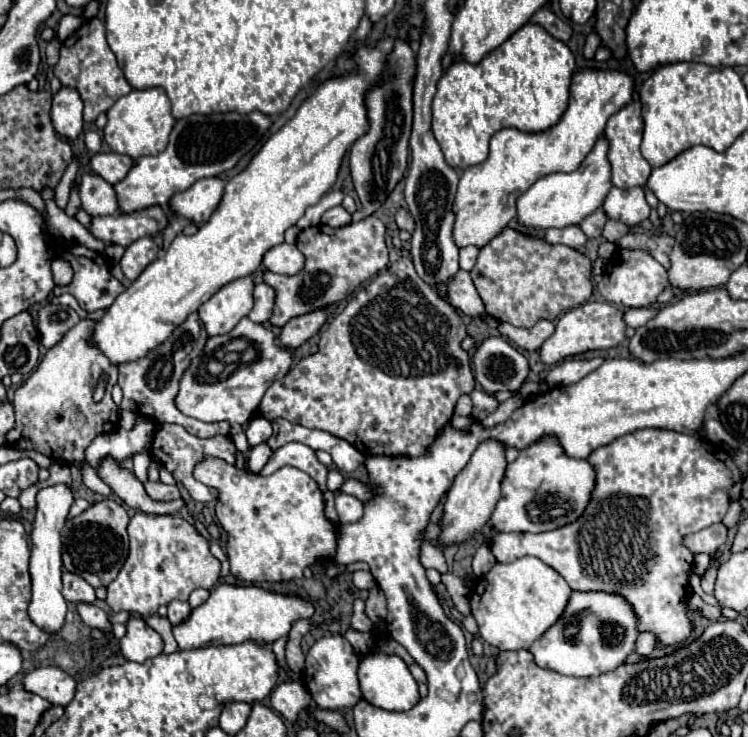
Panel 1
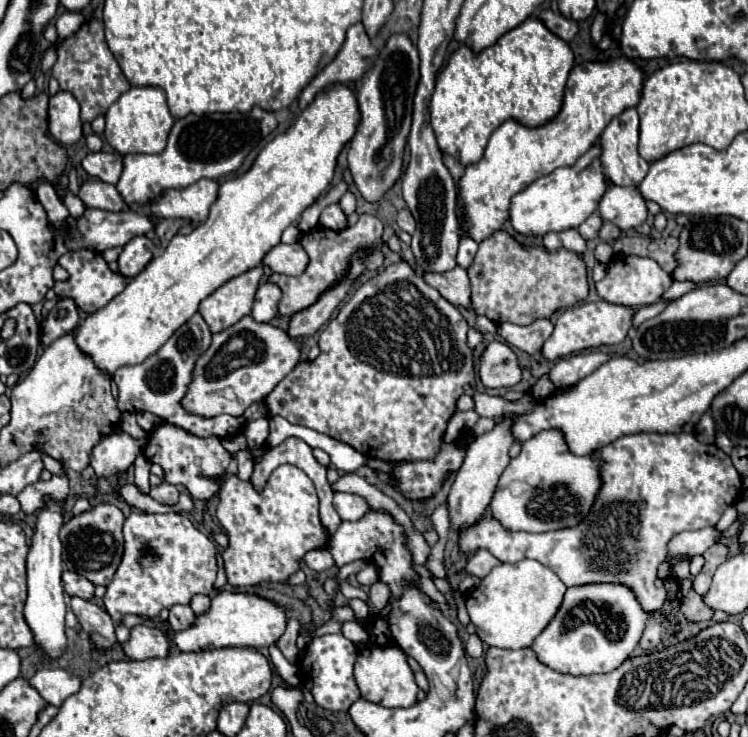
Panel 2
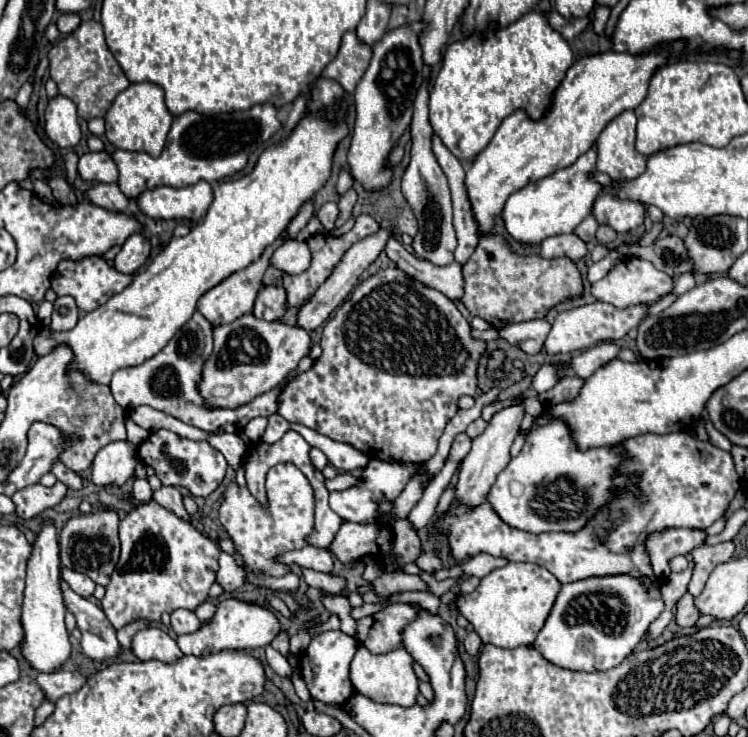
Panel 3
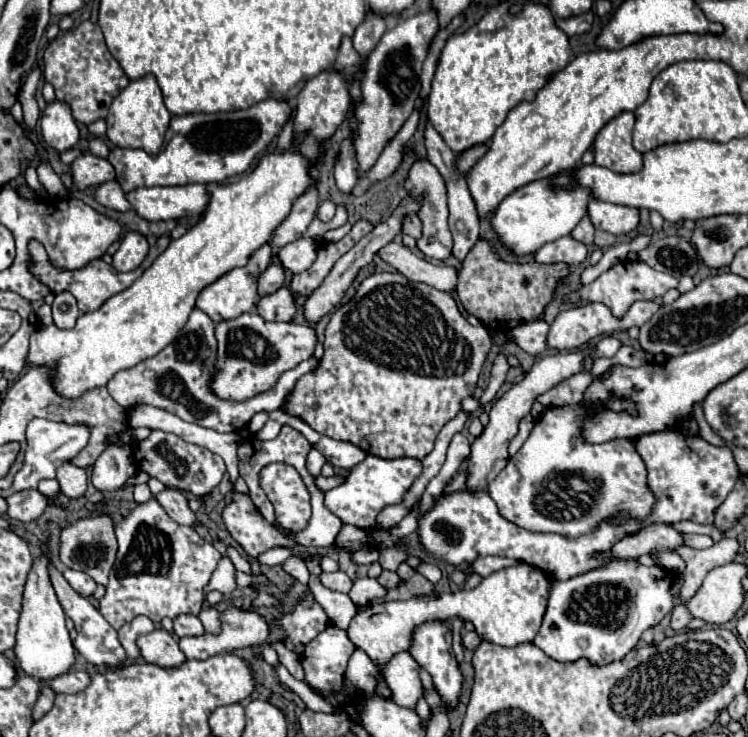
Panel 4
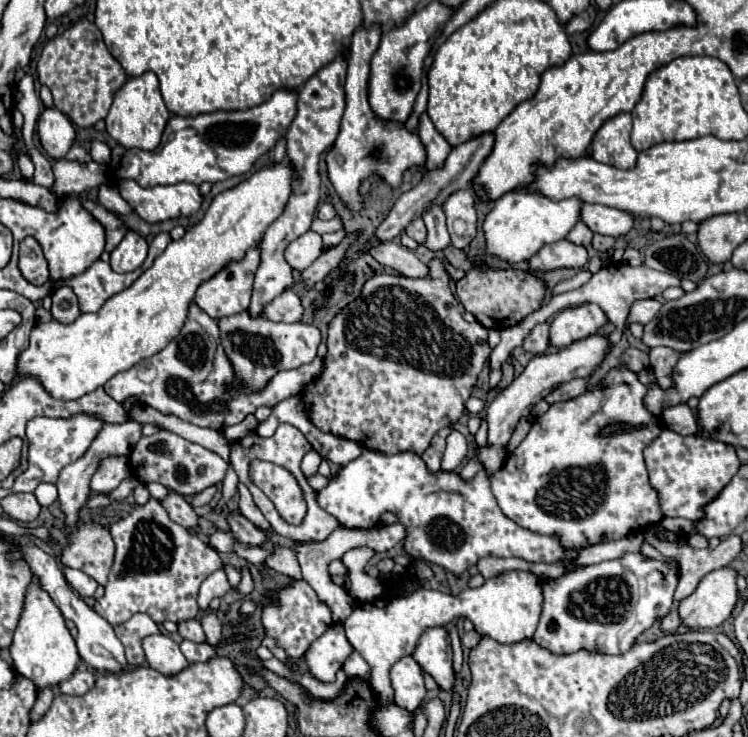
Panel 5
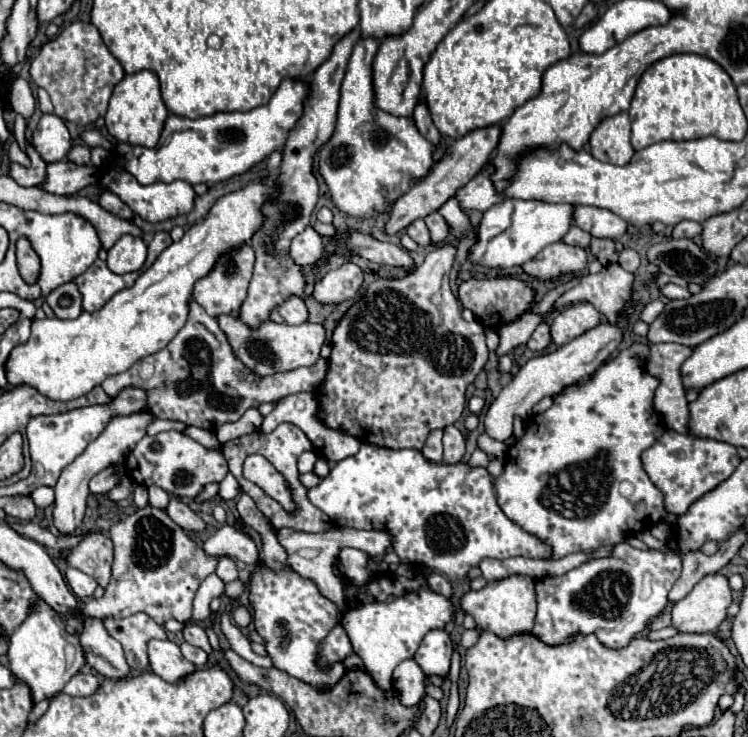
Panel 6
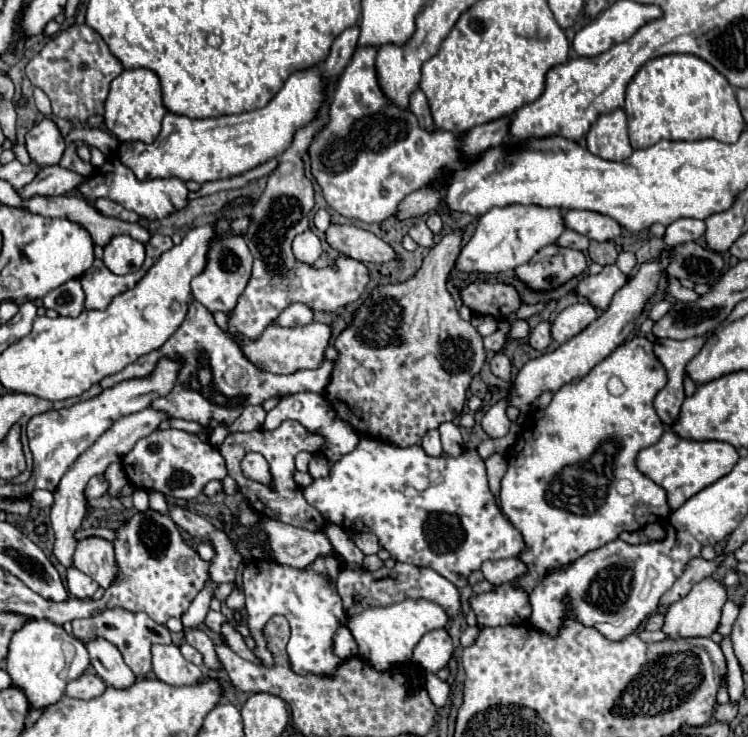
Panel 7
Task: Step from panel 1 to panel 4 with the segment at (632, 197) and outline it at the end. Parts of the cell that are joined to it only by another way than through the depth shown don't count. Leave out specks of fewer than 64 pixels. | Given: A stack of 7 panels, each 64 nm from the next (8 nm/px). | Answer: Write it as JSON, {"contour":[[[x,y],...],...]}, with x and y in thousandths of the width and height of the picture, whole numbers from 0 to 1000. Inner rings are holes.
{"contour":[[[791,269],[786,277],[786,293],[797,309],[818,318],[840,318],[856,304],[856,285],[845,280],[826,280]]]}

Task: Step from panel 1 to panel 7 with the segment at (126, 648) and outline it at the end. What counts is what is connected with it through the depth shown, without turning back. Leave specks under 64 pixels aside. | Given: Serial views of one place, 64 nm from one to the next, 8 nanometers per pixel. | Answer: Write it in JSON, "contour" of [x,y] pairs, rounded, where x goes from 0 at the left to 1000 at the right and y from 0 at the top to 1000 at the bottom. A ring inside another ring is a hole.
{"contour":[[[206,874],[206,877],[203,877],[203,909],[206,909],[206,915],[209,915],[217,925],[222,925],[222,928],[227,928],[227,931],[262,928],[262,925],[273,917],[270,909],[267,909],[262,901],[251,898],[251,896],[241,887],[241,879],[233,877],[233,874]]]}

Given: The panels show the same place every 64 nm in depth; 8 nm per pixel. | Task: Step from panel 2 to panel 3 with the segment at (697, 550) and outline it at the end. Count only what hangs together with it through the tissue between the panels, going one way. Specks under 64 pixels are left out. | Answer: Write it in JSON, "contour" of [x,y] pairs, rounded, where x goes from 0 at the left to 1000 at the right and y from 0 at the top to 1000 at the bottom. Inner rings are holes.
{"contour":[[[890,719],[890,725],[872,725],[864,735],[866,752],[872,757],[874,779],[888,787],[896,776],[896,760],[906,752],[920,752],[928,744],[941,741],[941,719]]]}

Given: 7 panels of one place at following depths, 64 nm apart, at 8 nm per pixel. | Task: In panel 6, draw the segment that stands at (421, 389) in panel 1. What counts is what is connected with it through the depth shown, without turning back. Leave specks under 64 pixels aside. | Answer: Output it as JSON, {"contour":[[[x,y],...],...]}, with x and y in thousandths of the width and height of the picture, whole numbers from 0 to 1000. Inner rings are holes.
{"contour":[[[586,334],[580,342],[575,342],[567,353],[564,361],[556,364],[556,369],[540,374],[540,377],[505,377],[500,383],[492,385],[487,402],[455,431],[455,437],[447,445],[444,453],[444,480],[439,488],[439,505],[433,518],[425,524],[422,529],[422,543],[425,543],[425,564],[433,573],[433,578],[444,581],[444,583],[457,583],[473,594],[484,594],[484,600],[500,602],[500,605],[511,605],[511,608],[521,608],[521,611],[537,611],[537,608],[551,608],[551,611],[564,611],[572,589],[578,583],[586,581],[596,581],[602,575],[607,575],[623,551],[623,529],[626,524],[634,518],[634,513],[639,510],[639,505],[647,499],[647,494],[652,491],[652,472],[650,472],[650,456],[647,456],[647,442],[644,440],[628,440],[618,431],[615,426],[615,415],[610,402],[602,393],[599,385],[599,374],[607,358],[607,347],[610,339],[604,334]]]}

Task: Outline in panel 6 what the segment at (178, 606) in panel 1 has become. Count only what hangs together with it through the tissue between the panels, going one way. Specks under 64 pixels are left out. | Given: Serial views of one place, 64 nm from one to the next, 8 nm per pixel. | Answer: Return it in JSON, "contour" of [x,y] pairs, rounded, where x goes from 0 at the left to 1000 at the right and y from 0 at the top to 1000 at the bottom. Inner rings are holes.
{"contour":[[[251,844],[251,847],[246,847],[246,855],[243,858],[246,858],[246,868],[249,871],[254,871],[254,874],[270,879],[270,882],[275,882],[278,887],[283,885],[281,871],[278,871],[278,863],[275,863],[275,858],[273,858],[273,852],[267,847]]]}

